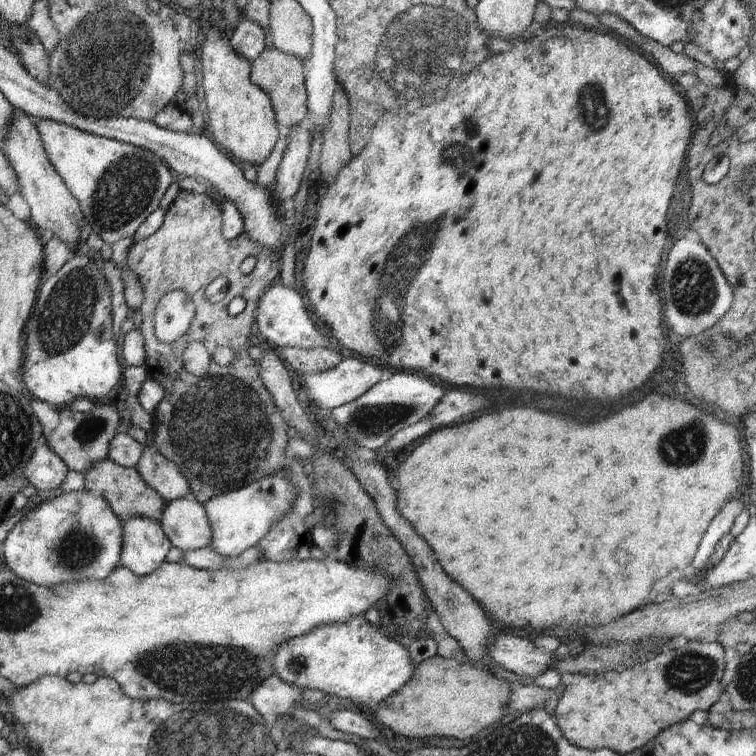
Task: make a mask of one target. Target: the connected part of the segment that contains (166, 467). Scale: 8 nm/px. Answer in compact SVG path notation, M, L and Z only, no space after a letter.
M153 446L144 448L139 464L136 464L136 470L142 476L142 480L152 490L156 490L156 494L162 500L170 502L182 497L194 499L188 482L178 472L178 466L172 464L170 460L166 460Z

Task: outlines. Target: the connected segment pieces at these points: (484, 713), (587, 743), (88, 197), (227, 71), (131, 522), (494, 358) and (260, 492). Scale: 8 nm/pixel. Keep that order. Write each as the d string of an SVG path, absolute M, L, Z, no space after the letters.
M436 654L414 666L412 678L410 678L410 680L408 680L402 688L400 688L400 691L394 692L392 696L388 696L388 698L382 700L382 702L371 703L369 706L372 712L370 712L368 716L376 723L378 722L379 724L390 728L390 730L392 730L395 734L406 738L432 738L438 736L438 738L456 738L456 740L466 740L466 738L472 738L474 734L482 732L482 728L484 728L484 726L488 727L490 724L494 724L494 722L498 722L498 720L508 713L506 708L508 708L511 688L511 683L507 680L498 678L496 675L493 675L487 670L481 669L480 667L474 667L473 665L460 664L458 660L442 658L442 656Z
M702 639L679 642L677 647L666 652L657 653L644 662L634 666L611 670L596 676L568 674L562 676L562 696L558 698L554 708L554 718L562 734L574 746L586 750L607 748L621 755L632 752L634 748L642 748L658 732L678 724L696 710L710 710L720 700L722 688L722 674L724 674L724 650L718 641L708 643Z
M40 119L36 128L48 160L70 194L78 200L87 224L90 224L93 232L105 243L114 244L122 238L133 238L142 222L160 206L160 200L168 190L168 186L178 179L169 166L149 150L119 140L96 136L54 120Z
M210 26L206 40L210 44L204 44L204 48L202 48L202 86L208 108L207 133L216 144L220 144L224 150L230 152L230 157L237 157L245 165L259 167L269 158L274 145L278 142L277 122L271 100L265 92L262 92L261 88L252 84L250 80L251 62L230 48L230 42L224 32L220 32L216 26Z
M134 517L122 522L120 564L138 576L149 575L165 561L172 543L159 522Z
M568 22L566 24L551 23L545 25L540 33L532 30L532 36L526 40L515 39L511 41L512 50L508 52L493 53L490 58L486 58L478 68L466 75L464 81L460 82L454 90L450 90L444 100L434 102L434 104L417 108L413 114L409 114L404 108L399 108L395 113L387 113L382 117L372 129L370 140L366 148L352 157L350 164L342 168L340 174L336 176L334 184L328 187L314 226L314 234L311 236L310 250L304 261L303 286L306 289L312 314L318 318L318 324L324 324L330 328L332 334L329 335L335 346L348 351L358 352L366 358L372 358L374 362L379 362L386 367L390 367L390 372L406 371L418 372L428 378L442 381L446 387L452 388L500 388L513 390L538 390L546 394L560 394L568 398L582 398L574 394L588 394L592 400L598 402L614 402L622 398L626 392L640 388L648 378L656 374L656 370L662 365L662 355L664 353L664 343L667 342L668 331L665 328L663 316L663 300L660 290L656 289L658 272L662 264L662 246L666 242L666 214L670 208L670 202L674 194L674 186L682 168L682 160L687 156L688 144L692 138L693 116L690 107L684 98L682 89L667 77L663 71L654 64L650 64L644 55L636 50L628 48L624 42L616 40L614 36L600 34L596 30L588 29L582 24Z
M283 471L278 476L265 476L238 490L214 496L203 504L212 530L212 540L208 548L216 550L224 558L240 556L244 550L256 546L262 536L266 536L266 532L272 528L272 524L276 524L286 512L290 512L294 498L296 488L284 476Z

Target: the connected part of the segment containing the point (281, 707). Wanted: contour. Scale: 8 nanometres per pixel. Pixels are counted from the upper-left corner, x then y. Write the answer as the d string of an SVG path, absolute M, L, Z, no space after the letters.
M270 675L258 688L254 688L248 696L248 702L265 718L273 719L302 704L302 692L300 688L294 688L280 680L278 676Z

